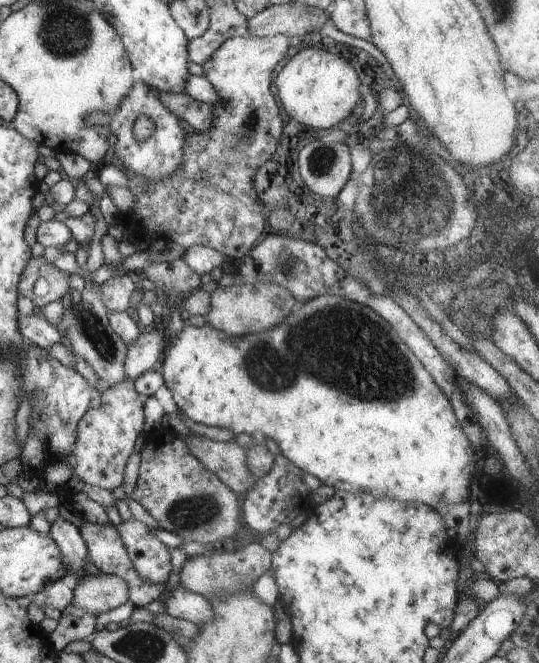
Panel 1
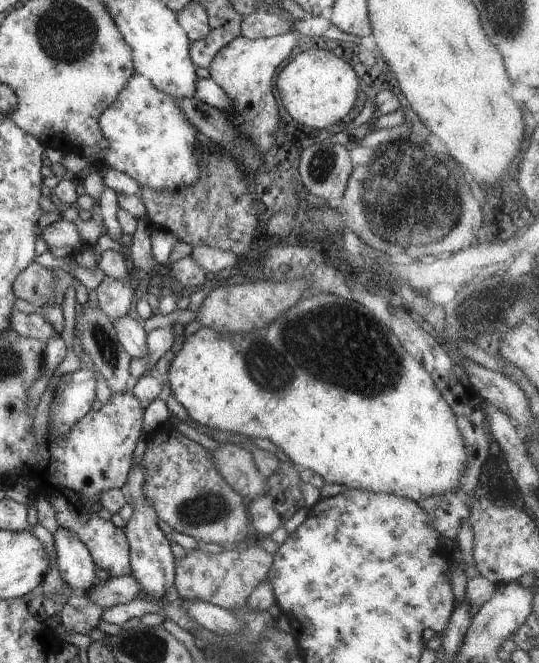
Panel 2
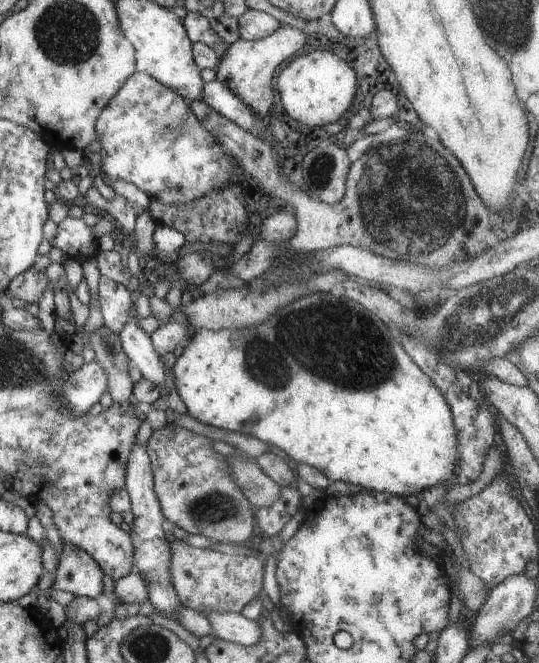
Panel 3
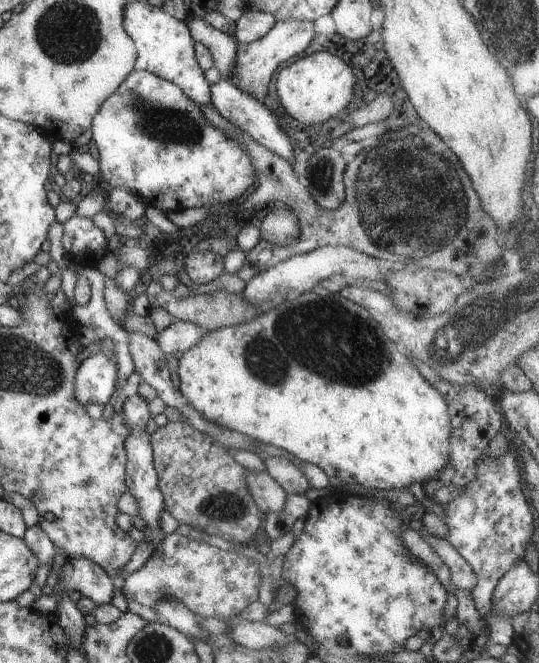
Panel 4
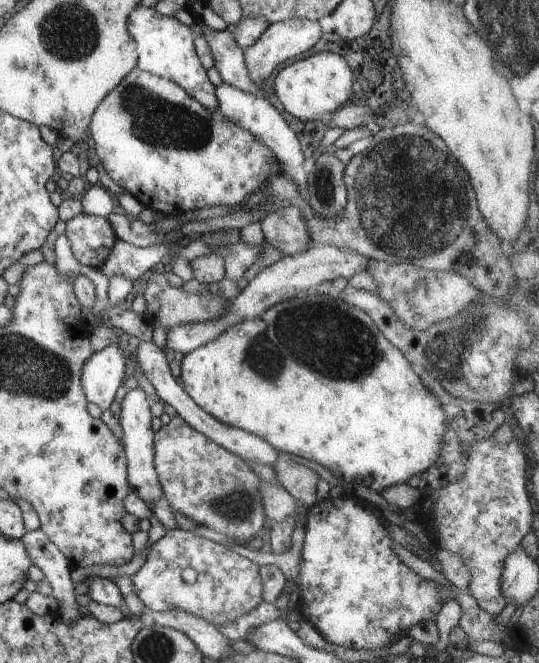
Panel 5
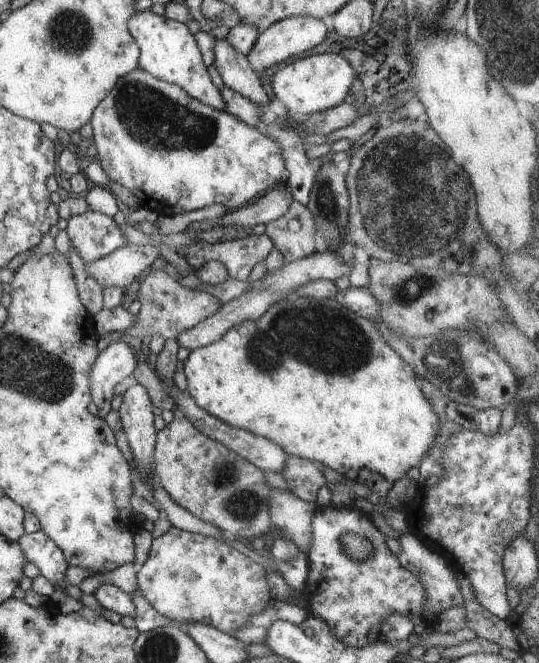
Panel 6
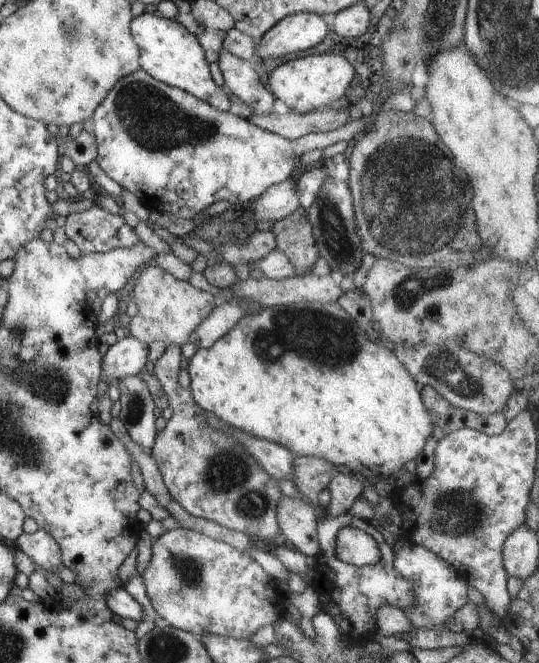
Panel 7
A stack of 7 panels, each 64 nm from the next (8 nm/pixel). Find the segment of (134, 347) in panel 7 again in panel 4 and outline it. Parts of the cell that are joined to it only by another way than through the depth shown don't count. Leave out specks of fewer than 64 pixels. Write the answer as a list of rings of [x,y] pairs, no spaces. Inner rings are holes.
[[[96,353],[86,357],[76,370],[74,388],[76,398],[82,406],[88,404],[106,404],[116,390],[118,382],[118,363],[114,358]]]

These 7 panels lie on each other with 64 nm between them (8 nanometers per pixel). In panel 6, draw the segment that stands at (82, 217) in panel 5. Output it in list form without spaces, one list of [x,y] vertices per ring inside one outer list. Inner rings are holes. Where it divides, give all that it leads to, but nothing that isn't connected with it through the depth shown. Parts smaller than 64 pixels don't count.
[[[92,210],[72,216],[67,220],[65,230],[71,246],[78,251],[86,265],[108,256],[128,242],[113,217]]]

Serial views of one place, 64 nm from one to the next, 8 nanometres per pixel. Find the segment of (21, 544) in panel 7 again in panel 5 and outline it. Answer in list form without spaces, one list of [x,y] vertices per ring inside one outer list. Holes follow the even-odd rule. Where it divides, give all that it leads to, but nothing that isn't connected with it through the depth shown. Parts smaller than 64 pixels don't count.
[[[41,528],[26,531],[21,538],[30,554],[32,565],[38,566],[52,587],[58,602],[57,613],[64,622],[76,622],[82,616],[74,595],[74,582],[70,578],[72,564]]]

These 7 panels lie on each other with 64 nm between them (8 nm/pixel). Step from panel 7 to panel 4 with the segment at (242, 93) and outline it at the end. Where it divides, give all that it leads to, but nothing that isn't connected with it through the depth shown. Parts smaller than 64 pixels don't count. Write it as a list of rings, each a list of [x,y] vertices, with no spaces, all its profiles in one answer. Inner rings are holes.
[[[191,12],[185,20],[194,42],[202,43],[214,58],[214,68],[230,78],[238,62],[238,40],[210,25],[199,12]]]

